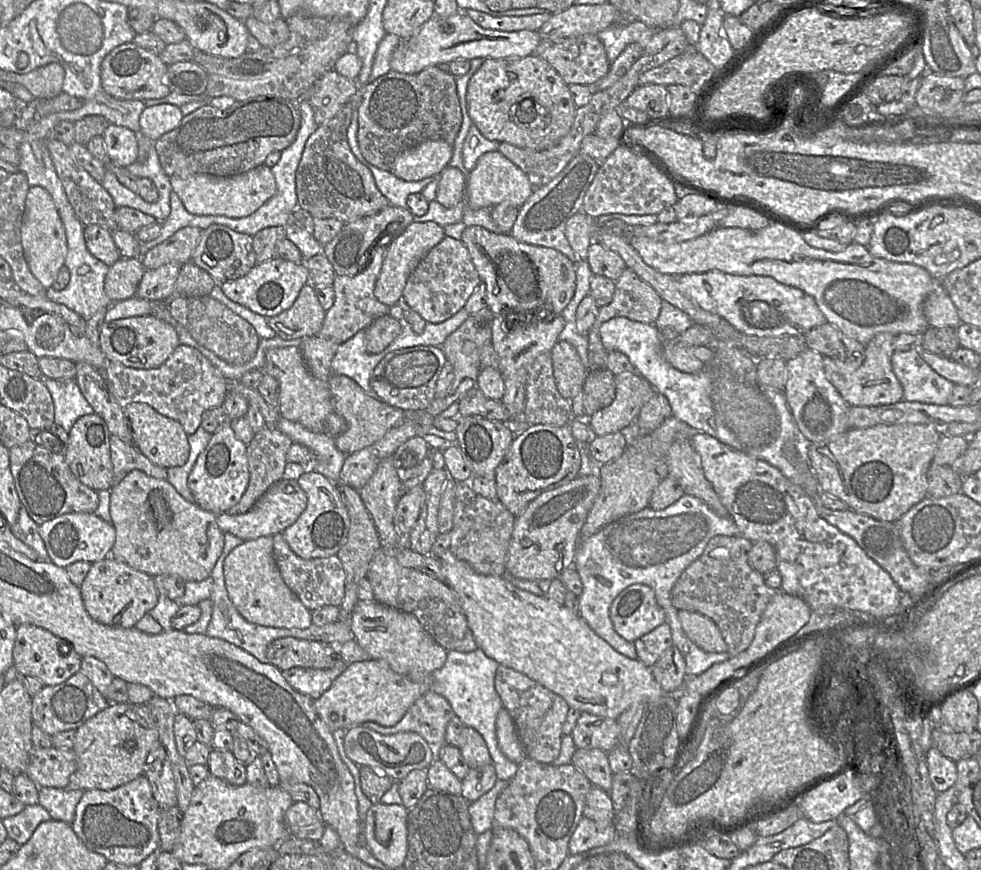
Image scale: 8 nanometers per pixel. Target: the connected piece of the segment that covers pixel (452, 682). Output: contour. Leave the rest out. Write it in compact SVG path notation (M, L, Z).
M477 648L462 653L447 651L445 664L429 678L430 690L444 697L461 722L475 729L484 739L496 771L497 780L509 781L517 772L518 764L509 760L500 750L496 735L496 719L502 703L495 690L494 678L500 664Z

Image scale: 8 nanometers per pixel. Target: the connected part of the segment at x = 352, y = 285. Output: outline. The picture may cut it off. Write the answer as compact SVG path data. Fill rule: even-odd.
M376 243L372 248L370 265L354 277L336 275L333 282L335 300L333 306L326 311L325 319L319 336L337 344L342 344L352 338L360 330L364 330L374 320L388 315L387 305L381 303L374 295L374 288L379 277L387 246Z

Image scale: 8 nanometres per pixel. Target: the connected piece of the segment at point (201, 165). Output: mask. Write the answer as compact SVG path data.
M257 96L220 110L205 105L155 141L160 165L167 176L209 175L225 178L246 173L264 164L272 152L283 151L296 139L301 125L298 101Z

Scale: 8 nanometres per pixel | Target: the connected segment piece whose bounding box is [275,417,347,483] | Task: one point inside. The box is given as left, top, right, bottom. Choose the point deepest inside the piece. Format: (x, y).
(330, 460)

